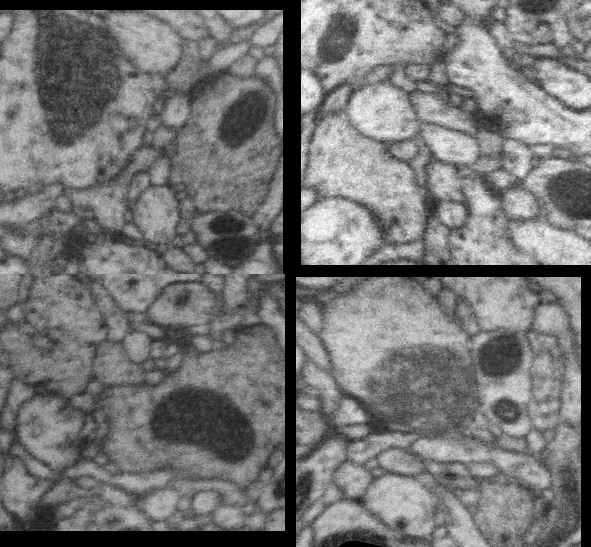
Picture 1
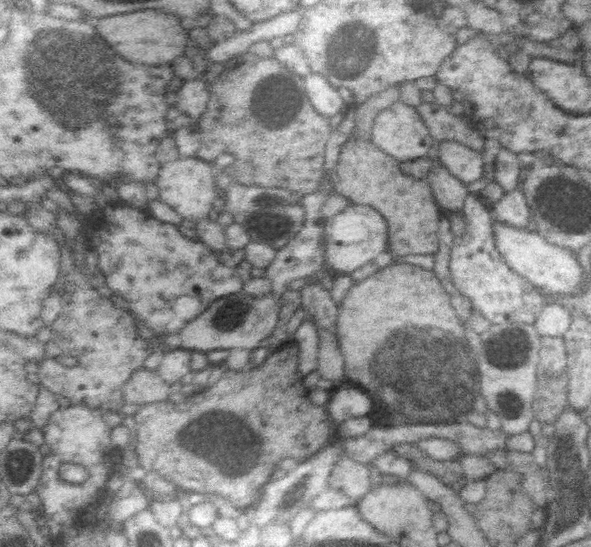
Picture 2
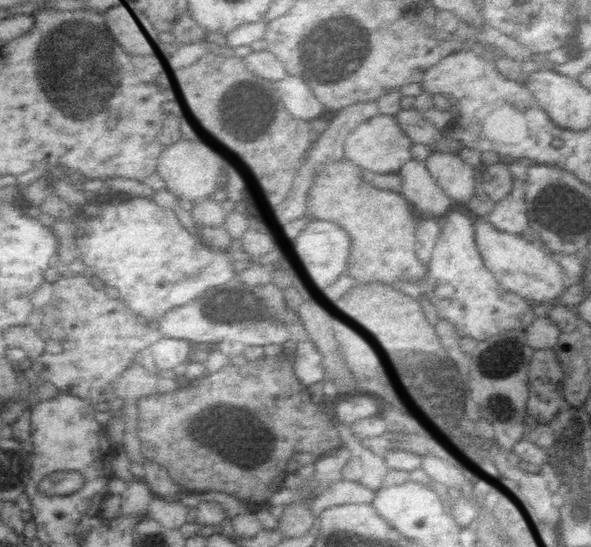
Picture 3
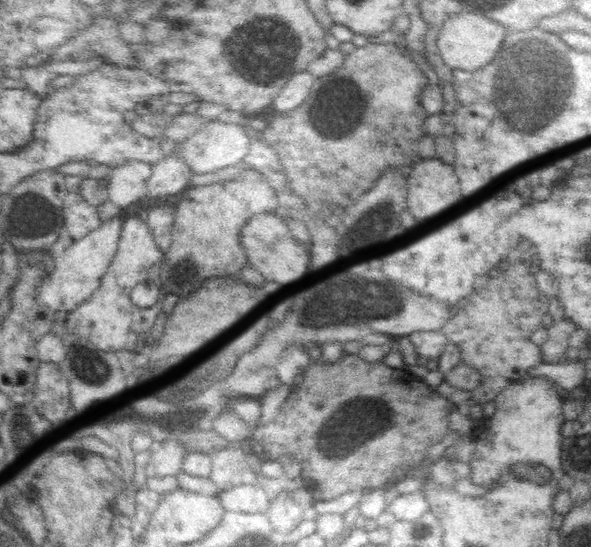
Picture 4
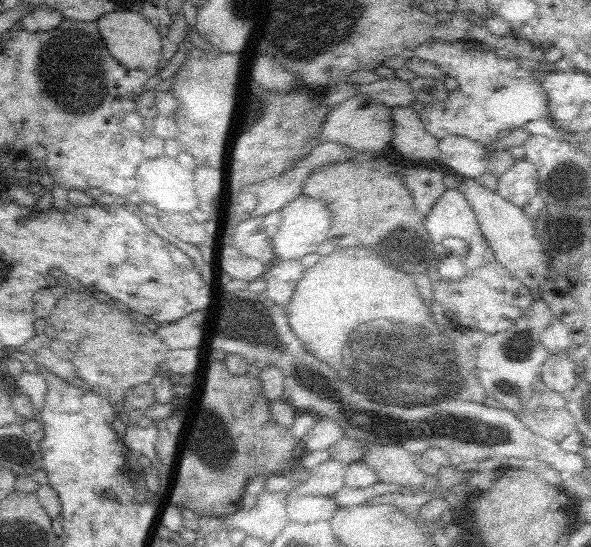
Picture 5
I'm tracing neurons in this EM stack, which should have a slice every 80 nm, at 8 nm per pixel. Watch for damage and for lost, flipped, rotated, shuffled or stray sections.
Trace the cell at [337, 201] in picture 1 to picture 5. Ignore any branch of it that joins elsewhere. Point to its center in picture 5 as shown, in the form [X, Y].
[302, 234]

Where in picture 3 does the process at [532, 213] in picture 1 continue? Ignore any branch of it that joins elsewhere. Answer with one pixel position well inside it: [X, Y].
[511, 215]

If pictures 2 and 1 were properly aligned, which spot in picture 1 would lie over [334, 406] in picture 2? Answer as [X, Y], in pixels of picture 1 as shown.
[326, 412]

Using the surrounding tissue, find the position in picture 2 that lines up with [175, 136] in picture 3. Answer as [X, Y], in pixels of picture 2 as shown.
[173, 146]

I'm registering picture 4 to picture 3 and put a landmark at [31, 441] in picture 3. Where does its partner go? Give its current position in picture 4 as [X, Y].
[557, 430]

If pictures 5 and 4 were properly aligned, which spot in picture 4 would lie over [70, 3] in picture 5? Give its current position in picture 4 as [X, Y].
[538, 15]

